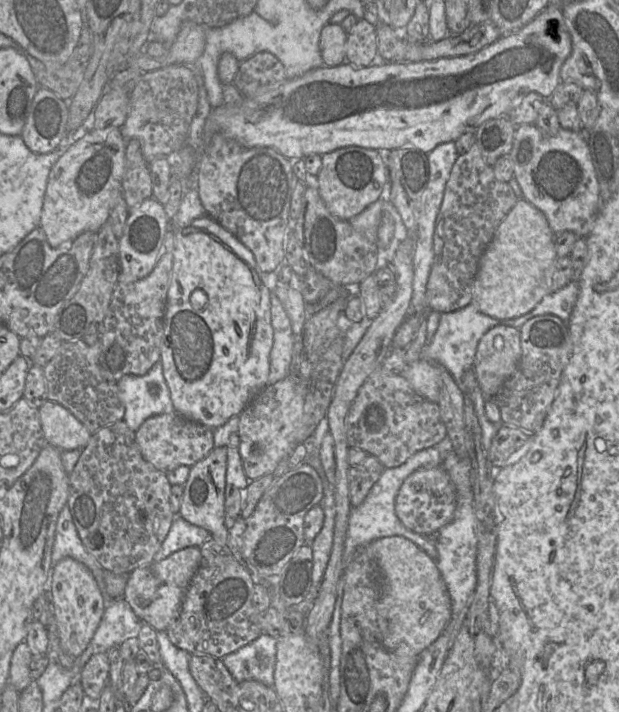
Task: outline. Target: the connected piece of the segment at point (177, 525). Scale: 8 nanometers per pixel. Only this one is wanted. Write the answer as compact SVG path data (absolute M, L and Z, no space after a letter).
M175 514L168 534L154 556L154 562L164 560L174 552L186 547L201 547L209 538L211 535L207 530L190 524L179 514Z

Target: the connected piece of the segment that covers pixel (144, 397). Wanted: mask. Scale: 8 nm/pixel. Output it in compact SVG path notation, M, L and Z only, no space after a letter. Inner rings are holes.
M161 359L156 362L147 374L143 376L125 375L118 382L119 396L124 404L125 413L123 420L134 432L151 416L174 413L174 406L170 398L170 391L165 382ZM154 383L159 387L157 396L148 392L148 384Z

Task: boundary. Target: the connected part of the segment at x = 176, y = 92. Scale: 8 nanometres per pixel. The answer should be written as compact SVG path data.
M170 65L142 74L129 94L128 115L120 130L127 141L140 141L148 164L157 157L167 157L188 143L190 126L198 107L198 90L195 71L189 65Z

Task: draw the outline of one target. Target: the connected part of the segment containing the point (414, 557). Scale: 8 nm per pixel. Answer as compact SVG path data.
M402 536L379 538L370 544L382 573L377 615L383 645L400 657L419 656L440 636L452 617L451 598L436 561Z

